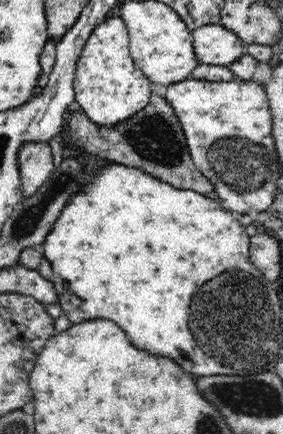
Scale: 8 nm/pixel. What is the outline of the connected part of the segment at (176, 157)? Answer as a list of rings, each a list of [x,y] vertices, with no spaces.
[[[156,92],[151,94],[150,102],[144,108],[115,125],[96,124],[82,109],[68,111],[65,124],[68,126],[70,142],[94,156],[107,158],[112,163],[139,168],[176,189],[202,195],[214,191],[214,186],[197,169],[190,156],[186,135],[174,107],[168,103],[166,97]]]

